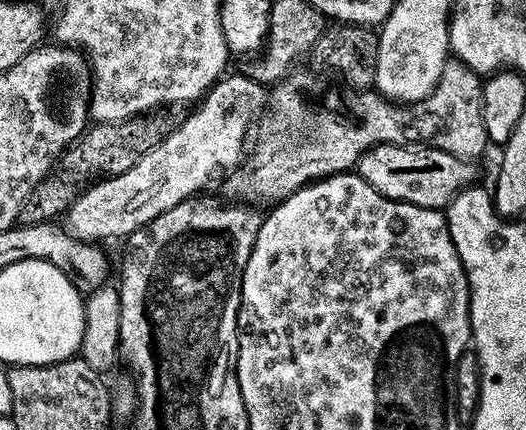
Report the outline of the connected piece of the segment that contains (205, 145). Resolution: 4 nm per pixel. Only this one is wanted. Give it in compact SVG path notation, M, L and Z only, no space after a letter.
M223 76L211 85L197 102L198 109L184 118L174 130L171 128L132 168L91 184L94 186L87 193L86 190L79 192L64 217L69 232L91 243L102 239L98 237L125 238L181 201L189 201L201 194L201 189L221 169L233 170L243 160L247 148L246 132L254 116L256 121L265 110L268 93L260 82L250 77L230 76Z

